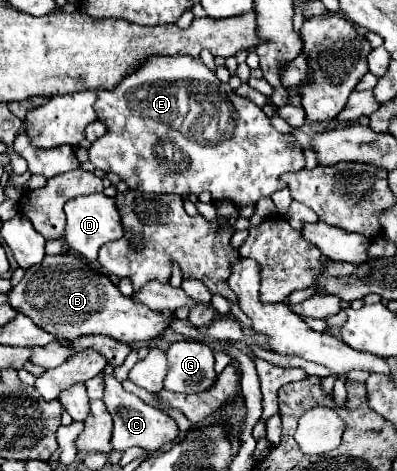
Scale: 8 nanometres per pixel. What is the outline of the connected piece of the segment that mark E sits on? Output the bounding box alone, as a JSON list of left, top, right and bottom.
[90,55,306,207]

